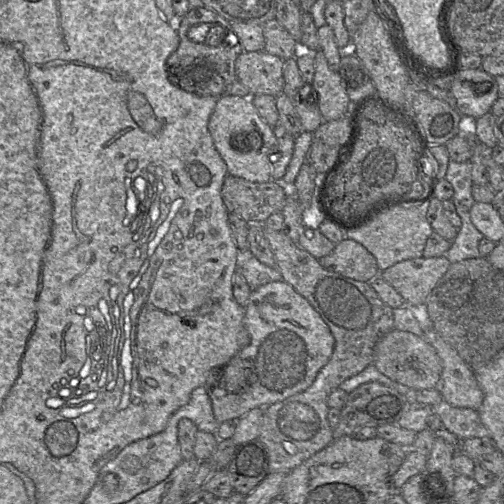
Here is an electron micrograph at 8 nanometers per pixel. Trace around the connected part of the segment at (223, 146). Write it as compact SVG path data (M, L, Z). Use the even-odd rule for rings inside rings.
M227 93L218 97L209 118L208 130L216 150L227 166L228 174L250 182L264 183L272 180L272 166L276 157L273 158L272 163L272 159L268 155L264 155L261 149L262 145L266 145L268 149L274 150L277 156L278 141L274 135L273 127L261 119L250 98ZM245 141L247 144L250 143L253 149L245 150Z

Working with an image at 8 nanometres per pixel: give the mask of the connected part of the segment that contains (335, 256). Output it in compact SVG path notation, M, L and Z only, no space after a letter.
M348 238L335 244L333 251L318 261L325 269L360 282L370 283L381 273L373 254Z

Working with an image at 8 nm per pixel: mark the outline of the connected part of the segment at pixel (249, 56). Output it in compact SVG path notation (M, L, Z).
M243 51L236 59L235 72L251 95L272 95L283 93L284 61L266 51Z

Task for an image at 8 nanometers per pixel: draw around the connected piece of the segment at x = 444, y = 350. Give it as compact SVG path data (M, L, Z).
M434 329L426 334L426 340L434 347L442 364L438 391L443 400L453 407L477 411L483 402L483 392L475 372Z

